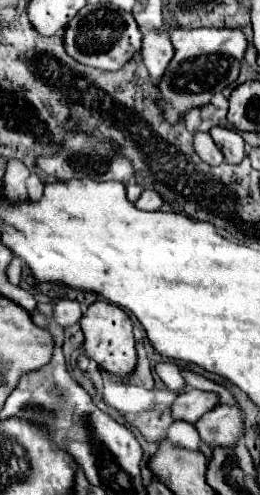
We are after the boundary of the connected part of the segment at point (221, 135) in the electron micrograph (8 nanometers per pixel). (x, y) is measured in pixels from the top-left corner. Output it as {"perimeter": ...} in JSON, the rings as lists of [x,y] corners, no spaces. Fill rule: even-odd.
{"perimeter":[[[212,127],[210,135],[218,149],[224,153],[228,163],[240,163],[244,159],[244,139],[236,129],[226,129],[226,127]]]}

